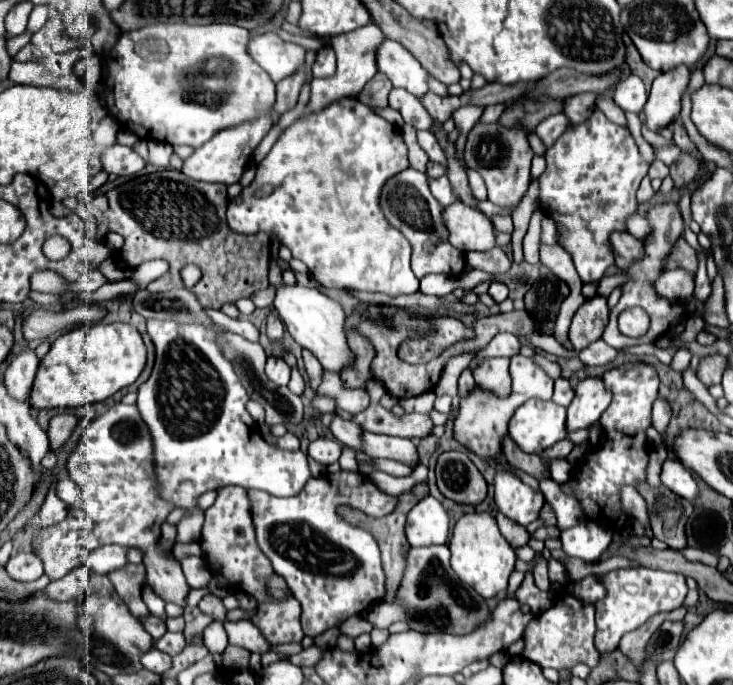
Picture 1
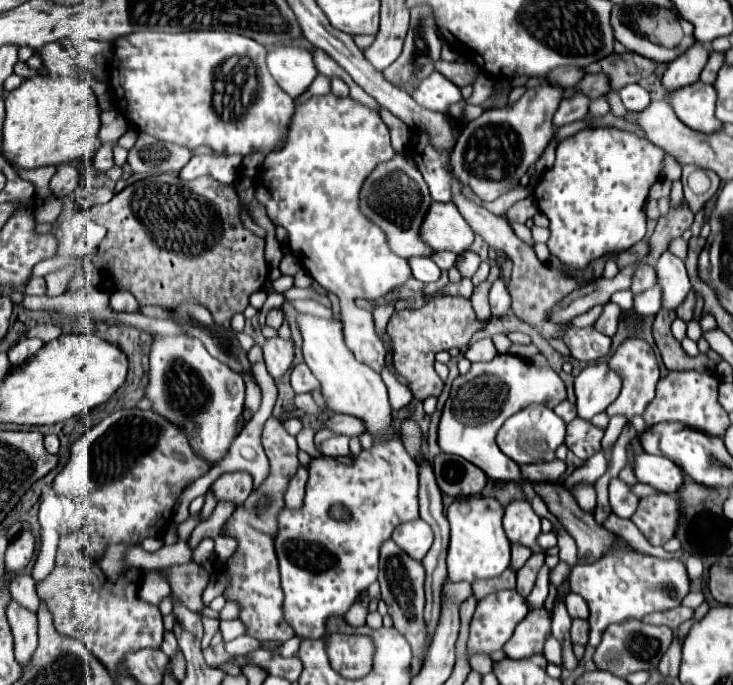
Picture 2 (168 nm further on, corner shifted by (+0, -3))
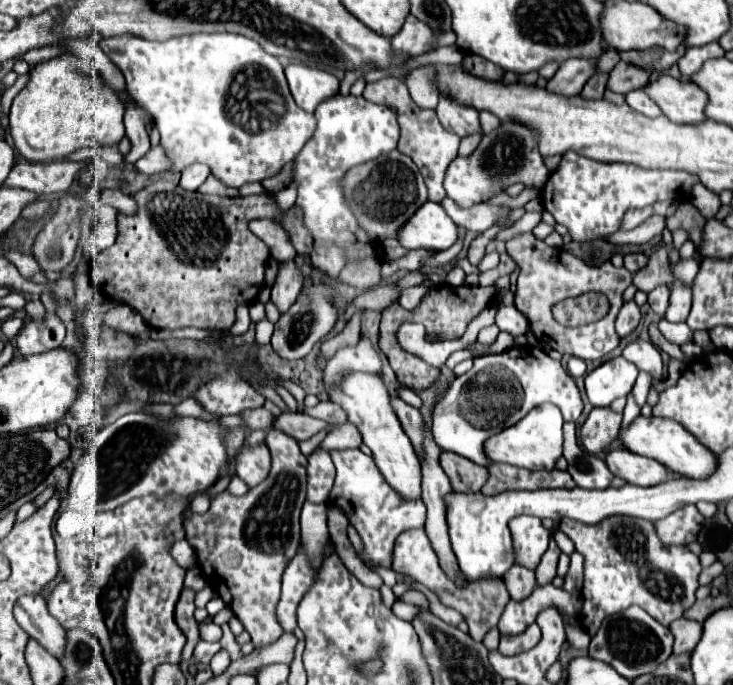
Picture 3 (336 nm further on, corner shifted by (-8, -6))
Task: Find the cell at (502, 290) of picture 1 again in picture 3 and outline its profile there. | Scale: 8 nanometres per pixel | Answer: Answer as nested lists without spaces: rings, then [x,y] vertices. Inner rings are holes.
[[[502,306],[496,314],[496,324],[502,332],[508,332],[514,338],[524,336],[528,328],[528,320],[514,306]]]

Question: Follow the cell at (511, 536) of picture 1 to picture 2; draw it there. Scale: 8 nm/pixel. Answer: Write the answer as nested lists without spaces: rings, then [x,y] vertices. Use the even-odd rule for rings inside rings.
[[[512,543],[512,563],[510,563],[510,567],[514,571],[518,571],[528,561],[530,555],[532,555],[532,549],[530,547],[526,547],[522,543]]]

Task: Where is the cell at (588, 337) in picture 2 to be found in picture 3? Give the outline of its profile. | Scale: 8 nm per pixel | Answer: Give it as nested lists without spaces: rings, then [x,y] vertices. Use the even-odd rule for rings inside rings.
[[[532,232],[520,234],[506,242],[506,250],[510,258],[518,264],[520,276],[518,276],[518,288],[516,288],[516,308],[528,316],[532,330],[536,332],[538,340],[548,344],[552,350],[558,350],[560,354],[576,356],[582,360],[596,360],[612,352],[620,336],[616,334],[614,320],[618,316],[618,310],[622,306],[622,294],[632,284],[632,272],[628,272],[624,266],[616,268],[612,262],[604,262],[600,266],[588,266],[580,258],[564,252],[562,248],[552,248],[546,242],[538,240]],[[586,292],[602,292],[610,300],[610,312],[602,320],[578,326],[578,328],[566,328],[560,326],[552,316],[552,306],[564,298],[578,298]]]

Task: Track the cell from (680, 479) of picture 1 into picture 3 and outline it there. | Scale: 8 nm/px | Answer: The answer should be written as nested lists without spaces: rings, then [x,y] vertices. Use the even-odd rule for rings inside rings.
[[[608,450],[604,462],[614,476],[626,480],[628,484],[654,486],[670,478],[670,470],[666,466],[630,450]]]

